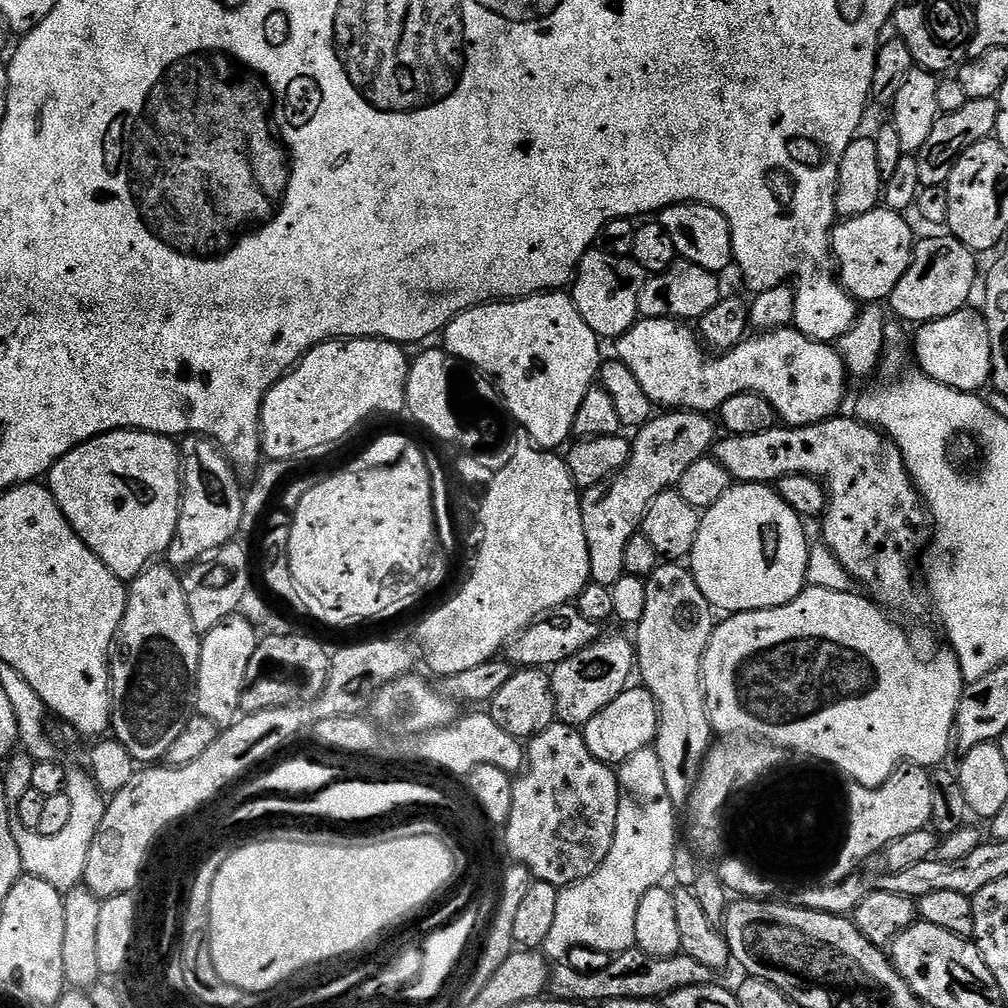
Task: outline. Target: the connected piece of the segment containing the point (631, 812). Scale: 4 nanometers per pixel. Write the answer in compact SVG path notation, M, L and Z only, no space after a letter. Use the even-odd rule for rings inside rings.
M646 747L638 750L635 754L630 755L625 761L618 765L618 779L620 781L620 805L618 806L618 826L614 826L614 846L610 846L610 854L606 854L606 862L602 862L602 866L598 866L598 870L594 870L594 874L590 874L590 878L586 878L582 882L574 882L569 888L560 889L558 894L558 914L554 918L554 922L550 925L550 934L546 937L542 952L549 961L564 962L569 959L568 951L571 948L593 948L596 952L608 952L607 954L615 954L625 952L627 948L633 947L636 943L636 935L634 934L634 922L638 918L638 906L642 902L642 898L646 898L646 890L654 890L661 887L665 883L664 879L672 872L672 867L676 864L676 812L678 805L670 798L670 790L666 790L666 777L662 771L662 762L658 759L655 747Z

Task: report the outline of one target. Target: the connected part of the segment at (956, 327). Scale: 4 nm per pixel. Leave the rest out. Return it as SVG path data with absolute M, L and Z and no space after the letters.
M965 310L955 312L946 318L931 320L928 324L919 325L914 332L914 360L916 358L919 371L943 386L954 390L979 393L983 384L987 385L992 378L992 347L990 346L990 330L988 323L979 311Z

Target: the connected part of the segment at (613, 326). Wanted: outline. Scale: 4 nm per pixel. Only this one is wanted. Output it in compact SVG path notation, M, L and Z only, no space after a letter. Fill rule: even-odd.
M589 250L580 260L570 285L570 295L578 314L605 341L615 341L626 334L641 319L640 295L644 289L646 273L642 266L626 256L606 254L603 250Z

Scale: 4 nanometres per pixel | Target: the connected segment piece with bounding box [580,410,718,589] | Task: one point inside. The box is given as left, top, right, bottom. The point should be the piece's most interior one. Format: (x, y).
(613, 512)

